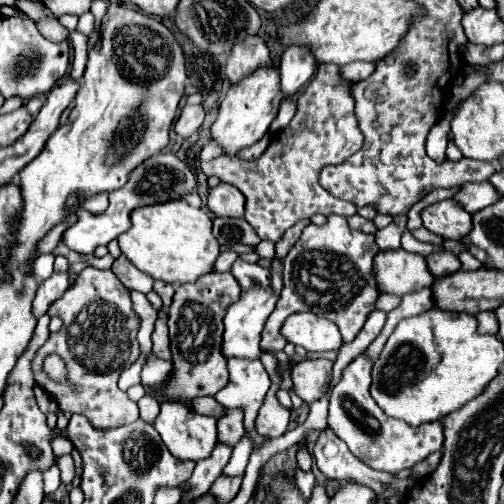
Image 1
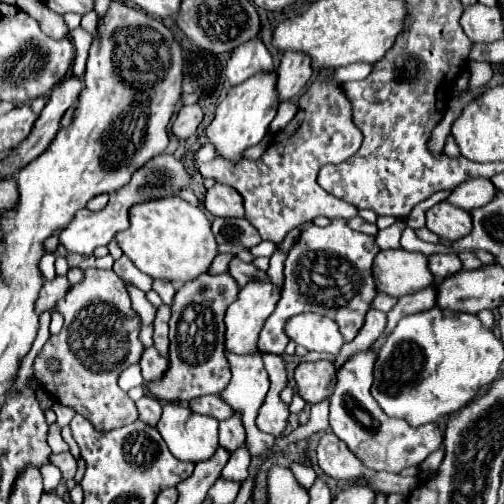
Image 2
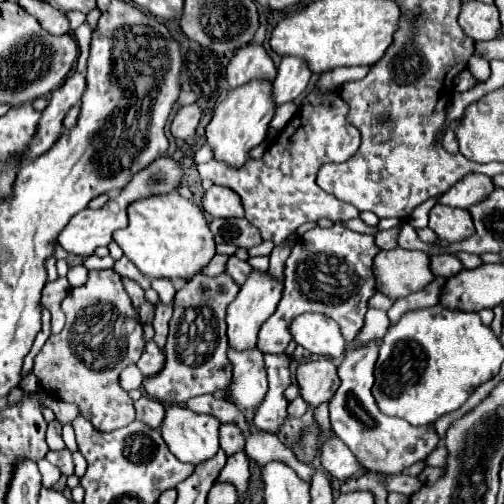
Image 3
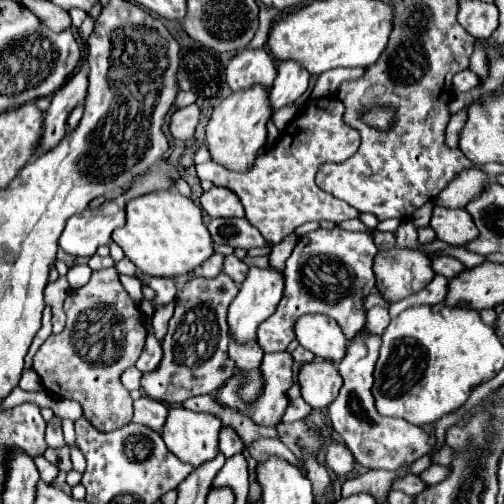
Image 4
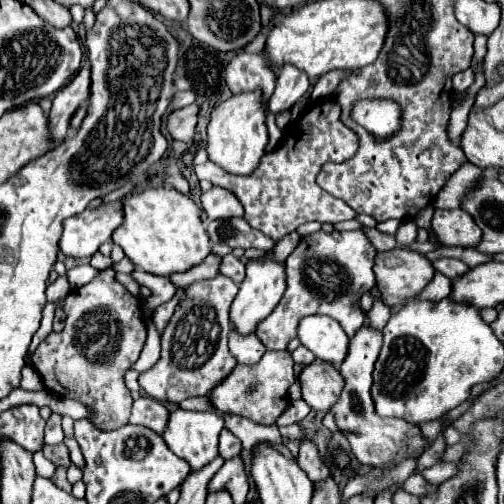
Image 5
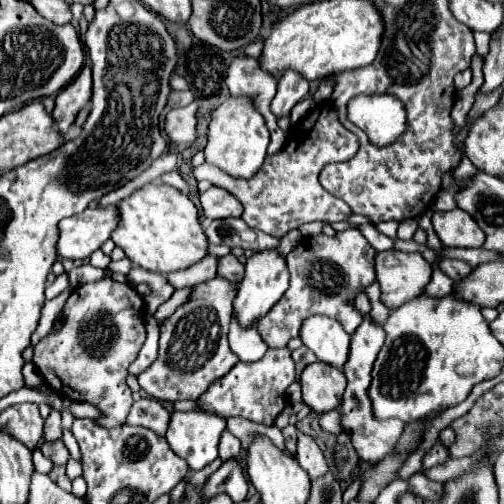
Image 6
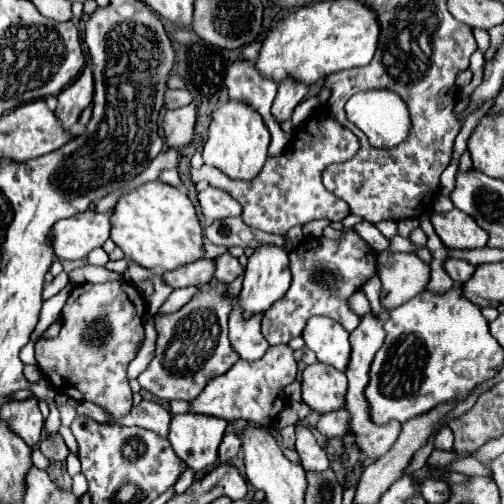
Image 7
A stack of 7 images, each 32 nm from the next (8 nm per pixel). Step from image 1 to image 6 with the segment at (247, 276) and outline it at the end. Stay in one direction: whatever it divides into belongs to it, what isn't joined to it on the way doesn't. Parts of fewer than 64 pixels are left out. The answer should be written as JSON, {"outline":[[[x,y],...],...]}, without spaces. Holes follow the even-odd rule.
{"outline":[[[226,254],[222,258],[218,258],[218,272],[216,276],[226,278],[230,282],[240,282],[244,278],[244,266],[238,262],[236,256]]]}

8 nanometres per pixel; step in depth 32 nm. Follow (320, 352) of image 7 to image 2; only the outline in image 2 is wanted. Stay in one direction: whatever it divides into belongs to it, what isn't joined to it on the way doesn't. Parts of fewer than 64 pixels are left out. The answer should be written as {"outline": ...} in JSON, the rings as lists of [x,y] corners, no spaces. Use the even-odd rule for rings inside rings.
{"outline":[[[298,314],[290,318],[286,324],[286,334],[298,346],[304,346],[310,352],[328,352],[338,356],[344,344],[336,322],[320,314]]]}

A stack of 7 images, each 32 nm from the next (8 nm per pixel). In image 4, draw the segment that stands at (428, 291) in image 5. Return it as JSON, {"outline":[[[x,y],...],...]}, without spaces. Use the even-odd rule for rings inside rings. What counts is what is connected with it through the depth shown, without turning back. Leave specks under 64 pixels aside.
{"outline":[[[436,274],[434,280],[432,280],[424,290],[420,290],[418,294],[408,296],[408,298],[404,298],[404,300],[392,304],[392,306],[390,306],[390,316],[396,318],[396,316],[398,316],[402,310],[406,310],[408,306],[418,306],[418,304],[438,304],[438,302],[442,302],[442,300],[446,298],[448,282],[450,282],[450,280],[446,280],[444,276]]]}

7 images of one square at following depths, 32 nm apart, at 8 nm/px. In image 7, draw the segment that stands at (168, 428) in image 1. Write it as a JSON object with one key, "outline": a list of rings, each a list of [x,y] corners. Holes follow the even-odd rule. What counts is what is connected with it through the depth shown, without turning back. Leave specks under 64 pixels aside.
{"outline":[[[176,414],[170,422],[168,440],[186,462],[186,466],[196,472],[212,466],[218,460],[218,446],[228,428],[228,422],[202,414]]]}

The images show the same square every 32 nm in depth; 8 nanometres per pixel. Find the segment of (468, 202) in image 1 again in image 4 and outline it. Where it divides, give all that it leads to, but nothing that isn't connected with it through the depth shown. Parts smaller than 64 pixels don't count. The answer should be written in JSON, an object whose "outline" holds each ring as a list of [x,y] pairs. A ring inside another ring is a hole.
{"outline":[[[474,166],[466,168],[448,184],[448,188],[444,188],[444,192],[440,192],[440,196],[436,196],[434,204],[444,208],[464,208],[470,200],[474,200],[474,196],[480,194],[480,188],[484,188],[486,182],[488,176],[482,170]]]}

